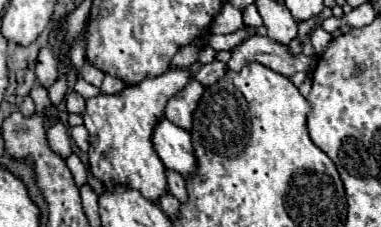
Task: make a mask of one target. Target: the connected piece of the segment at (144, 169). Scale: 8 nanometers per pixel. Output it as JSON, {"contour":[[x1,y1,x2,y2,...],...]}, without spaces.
{"contour":[[170,68,162,76,146,78,142,82,138,82,138,84,126,86,120,94,100,92,98,96,86,100,86,110,84,110,82,118,84,118,84,126,86,126,86,130,90,134,90,152,88,152,90,170,102,184,114,186,114,184,126,182,126,184,130,184,130,188,140,190,152,202,156,202,158,196,168,190,166,176,164,176,164,164,162,164,162,160,158,160,158,154,154,152,154,148,150,144,150,136,152,136,154,124,164,114,164,106,166,106,168,98,174,96,178,90,182,90,190,80,192,80,190,68]]}

